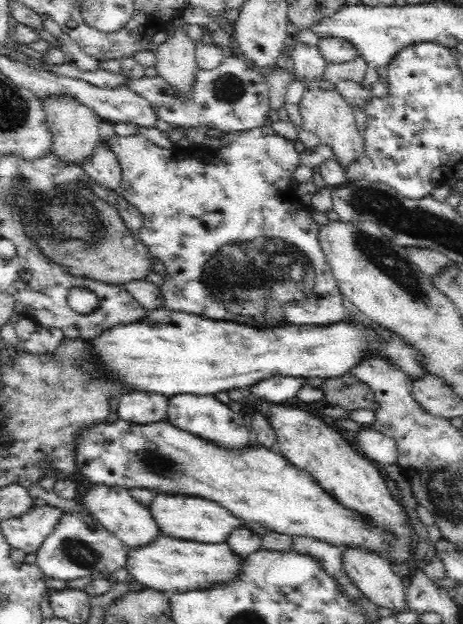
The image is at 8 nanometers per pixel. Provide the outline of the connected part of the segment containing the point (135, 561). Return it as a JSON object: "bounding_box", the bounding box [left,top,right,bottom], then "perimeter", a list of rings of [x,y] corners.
{"bounding_box":[125,533,240,593],"perimeter":[[[159,533],[141,546],[128,547],[125,568],[131,580],[165,593],[184,593],[201,590],[215,583],[226,583],[236,575],[240,567],[239,556],[235,556],[223,543],[202,543],[173,538]]]}

